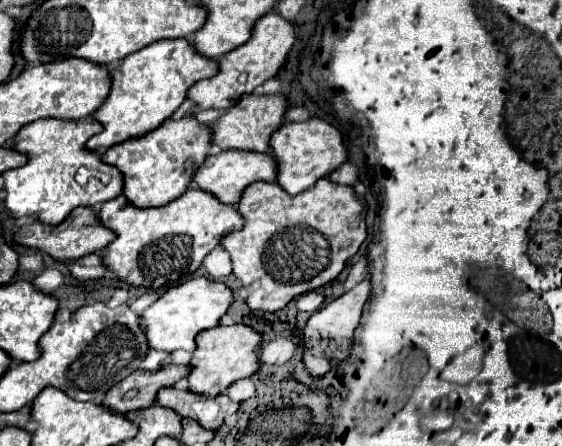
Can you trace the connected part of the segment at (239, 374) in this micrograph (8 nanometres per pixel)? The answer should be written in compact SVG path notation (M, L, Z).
M233 324L233 326L215 326L211 330L203 330L197 336L197 348L193 352L193 358L189 362L191 372L187 374L189 392L203 394L203 396L217 396L225 388L231 386L231 382L249 378L257 372L259 360L255 356L255 348L261 344L261 334L253 332L249 326Z

